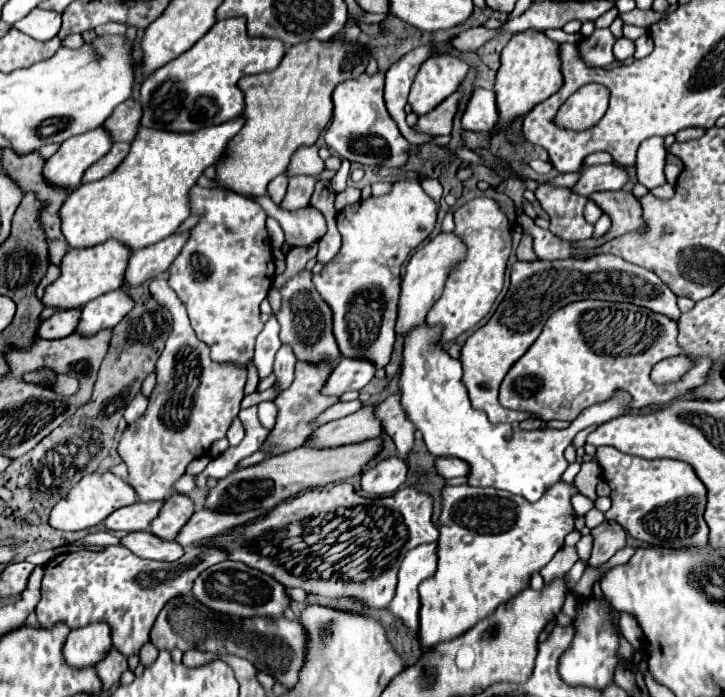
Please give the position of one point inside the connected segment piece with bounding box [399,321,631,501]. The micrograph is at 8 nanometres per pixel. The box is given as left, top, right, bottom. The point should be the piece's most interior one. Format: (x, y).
(525, 463)

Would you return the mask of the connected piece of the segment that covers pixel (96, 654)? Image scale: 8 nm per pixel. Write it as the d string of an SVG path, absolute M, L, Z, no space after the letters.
M91 623L71 631L63 645L63 659L69 667L93 667L111 649L111 631L107 623Z

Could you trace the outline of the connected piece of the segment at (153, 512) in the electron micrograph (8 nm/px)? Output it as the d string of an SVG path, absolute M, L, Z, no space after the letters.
M137 501L133 505L127 505L127 507L121 507L117 511L113 511L105 521L103 525L107 529L121 529L121 531L145 531L149 529L149 523L157 517L159 509L161 509L163 501L161 503L143 503L143 501Z

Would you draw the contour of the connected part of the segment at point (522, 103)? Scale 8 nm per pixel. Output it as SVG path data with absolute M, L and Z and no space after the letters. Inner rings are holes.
M525 31L513 35L513 39L507 43L501 55L501 67L497 71L495 79L495 97L497 97L497 109L499 109L499 125L505 127L517 119L527 115L535 105L551 97L561 85L563 85L563 75L561 75L561 61L557 53L557 43L547 39L539 31Z

